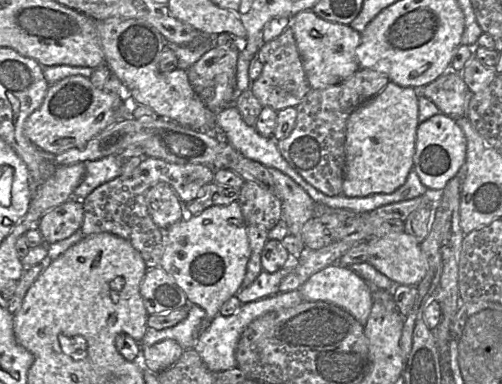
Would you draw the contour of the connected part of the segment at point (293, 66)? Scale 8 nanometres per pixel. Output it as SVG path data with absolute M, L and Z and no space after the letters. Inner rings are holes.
M290 26L275 39L263 43L256 57L263 69L261 75L251 83L250 89L263 107L271 107L276 111L296 107L311 90Z

